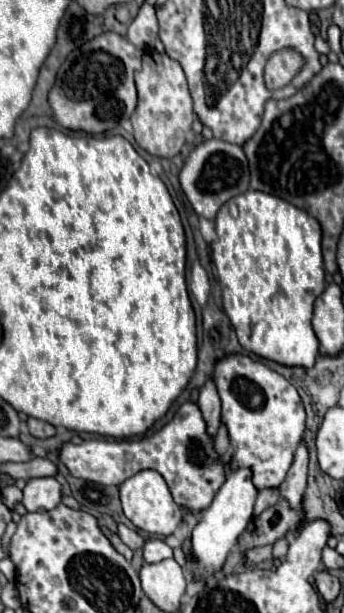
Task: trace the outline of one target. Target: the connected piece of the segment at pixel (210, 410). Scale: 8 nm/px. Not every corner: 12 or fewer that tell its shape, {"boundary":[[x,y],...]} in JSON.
{"boundary":[[212,379],[200,393],[198,407],[210,439],[220,427],[220,397]]}

